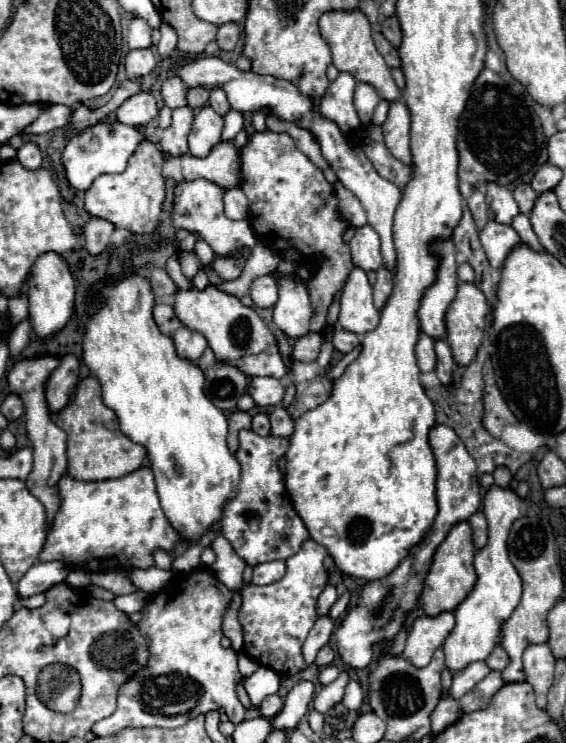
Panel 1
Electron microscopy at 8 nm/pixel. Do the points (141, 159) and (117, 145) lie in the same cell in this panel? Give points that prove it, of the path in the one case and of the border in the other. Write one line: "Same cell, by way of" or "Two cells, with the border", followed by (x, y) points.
Two cells, with the border (85, 191), (90, 188), (92, 182), (98, 176), (105, 173), (117, 174), (123, 172), (127, 168), (130, 156), (148, 138)

